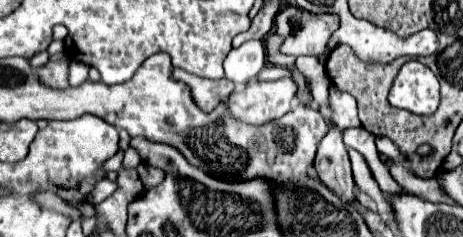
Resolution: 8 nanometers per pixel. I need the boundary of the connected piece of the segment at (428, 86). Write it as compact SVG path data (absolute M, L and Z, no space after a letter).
M418 59L404 63L390 87L388 103L416 115L430 115L440 103L440 81L437 75Z

